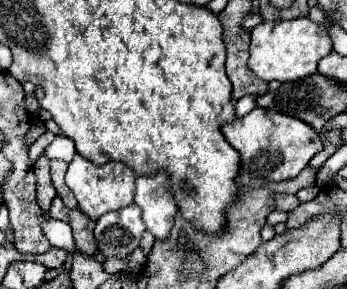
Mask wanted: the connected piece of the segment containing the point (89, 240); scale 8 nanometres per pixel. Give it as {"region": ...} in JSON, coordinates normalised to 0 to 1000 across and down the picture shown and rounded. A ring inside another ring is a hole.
{"region":[[[159,678],[153,706],[147,706],[147,727],[141,727],[141,747],[193,768],[193,775],[210,789],[216,858],[222,858],[233,879],[268,886],[268,879],[280,872],[280,837],[274,837],[274,817],[268,817],[274,768],[256,761],[233,727],[222,727],[222,720],[205,727],[205,720],[193,720],[193,713],[182,706],[182,692],[170,692],[170,678]]]}

